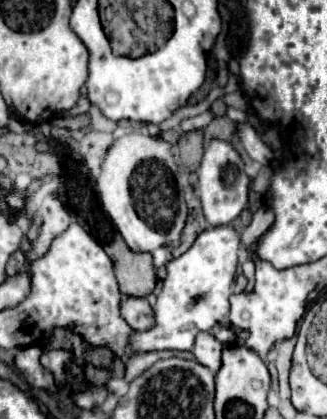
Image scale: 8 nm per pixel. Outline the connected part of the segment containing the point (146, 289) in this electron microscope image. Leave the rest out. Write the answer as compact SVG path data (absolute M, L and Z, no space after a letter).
M123 237L113 239L105 247L105 251L113 259L115 277L117 277L121 293L133 295L133 297L145 297L153 291L157 277L155 277L151 253L131 251L125 245Z

